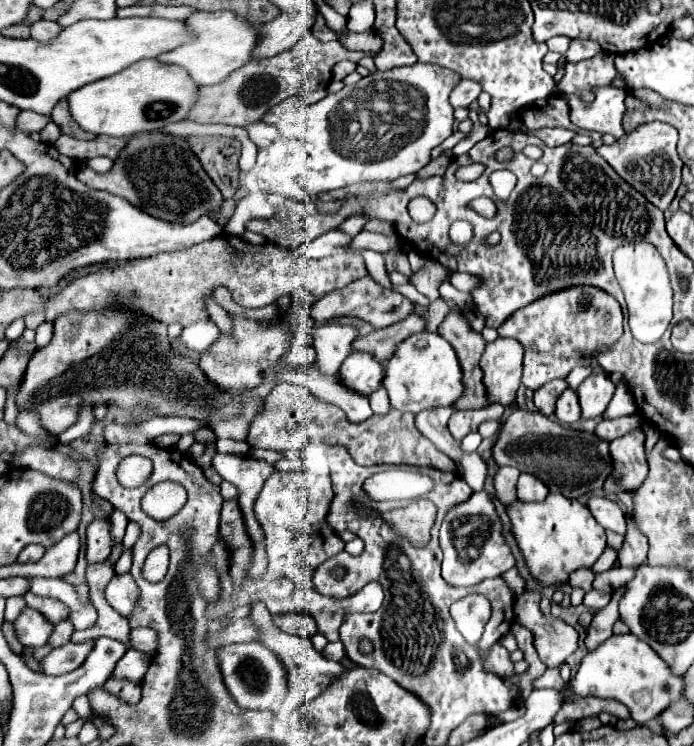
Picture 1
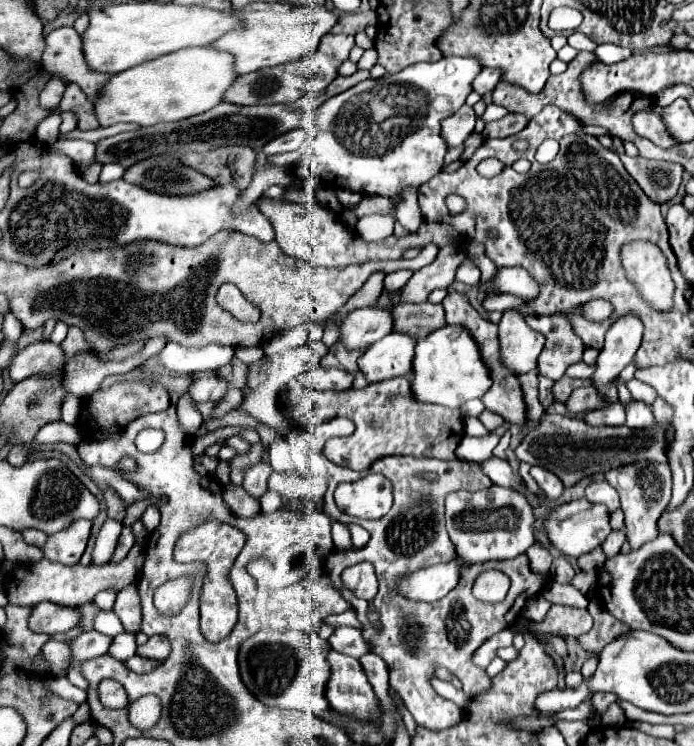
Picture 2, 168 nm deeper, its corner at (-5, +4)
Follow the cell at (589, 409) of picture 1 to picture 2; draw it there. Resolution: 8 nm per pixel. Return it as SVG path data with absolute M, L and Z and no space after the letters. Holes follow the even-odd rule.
M625 313L613 321L605 333L605 347L597 357L593 385L613 383L613 379L633 361L643 339L643 321L635 313Z

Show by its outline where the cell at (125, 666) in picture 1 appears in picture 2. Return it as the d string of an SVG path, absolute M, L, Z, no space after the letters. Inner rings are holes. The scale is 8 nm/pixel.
M153 635L153 637L149 637L149 641L145 645L141 645L137 649L137 653L143 657L149 657L149 659L155 659L155 661L165 661L165 657L169 657L169 653L171 653L171 645L169 645L167 637Z

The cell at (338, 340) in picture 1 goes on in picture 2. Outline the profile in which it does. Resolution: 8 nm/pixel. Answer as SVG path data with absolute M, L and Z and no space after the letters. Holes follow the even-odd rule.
M357 309L341 321L341 339L349 349L369 347L393 331L393 313L385 309Z

